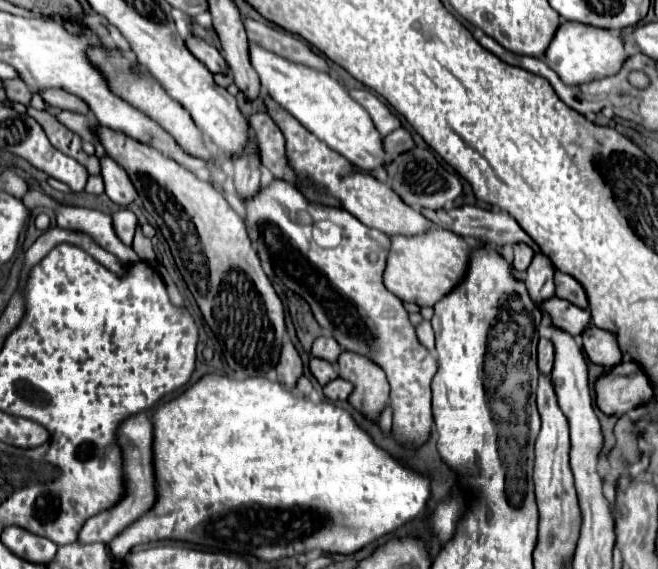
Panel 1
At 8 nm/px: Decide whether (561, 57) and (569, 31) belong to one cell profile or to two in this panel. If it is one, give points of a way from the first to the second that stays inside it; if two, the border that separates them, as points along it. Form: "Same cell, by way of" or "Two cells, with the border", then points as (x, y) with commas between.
Same cell, by way of (563, 45)

